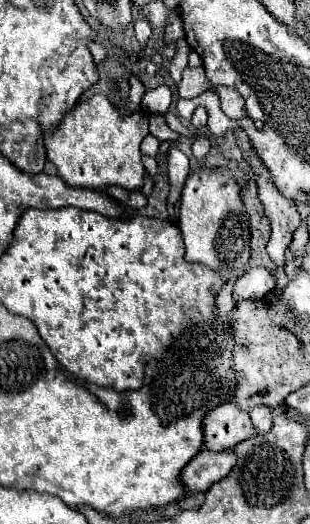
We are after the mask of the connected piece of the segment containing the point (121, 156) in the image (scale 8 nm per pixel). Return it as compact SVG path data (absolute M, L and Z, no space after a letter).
M93 95L91 99L69 109L59 125L43 135L47 159L55 163L59 177L67 185L85 189L105 189L109 185L119 185L125 189L143 187L143 163L139 143L147 135L145 113L121 117L105 95Z

